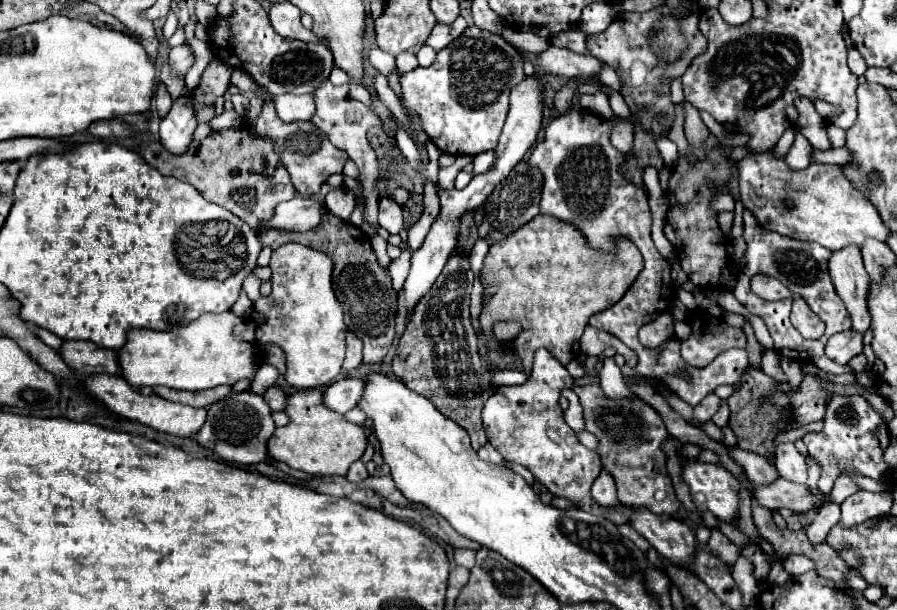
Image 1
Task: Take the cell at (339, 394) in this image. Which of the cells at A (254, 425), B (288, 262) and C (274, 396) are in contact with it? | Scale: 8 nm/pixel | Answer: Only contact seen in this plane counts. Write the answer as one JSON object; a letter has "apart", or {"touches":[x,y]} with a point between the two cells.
{"A":"apart","B":{"touches":[331,382]},"C":"apart"}

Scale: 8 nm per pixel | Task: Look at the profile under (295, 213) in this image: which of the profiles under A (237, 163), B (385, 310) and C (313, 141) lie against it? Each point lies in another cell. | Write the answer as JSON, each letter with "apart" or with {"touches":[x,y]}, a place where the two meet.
{"A":{"touches":[275,207]},"B":{"touches":[294,231]},"C":{"touches":[305,195]}}

